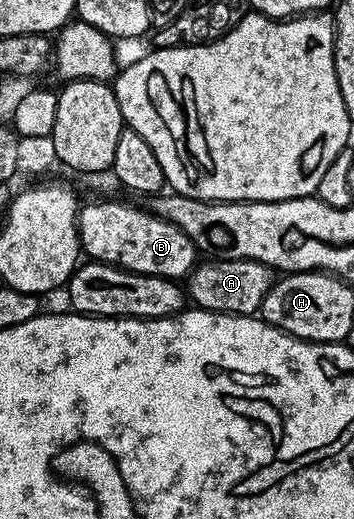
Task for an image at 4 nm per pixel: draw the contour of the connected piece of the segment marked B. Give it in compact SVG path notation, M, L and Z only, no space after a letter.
M116 199L88 203L85 207L83 204L76 213L81 252L89 260L109 263L112 267L121 267L123 271L183 280L198 262L196 246L186 237L186 233L182 233L182 229L178 229L178 225L140 207L132 203L119 203Z

